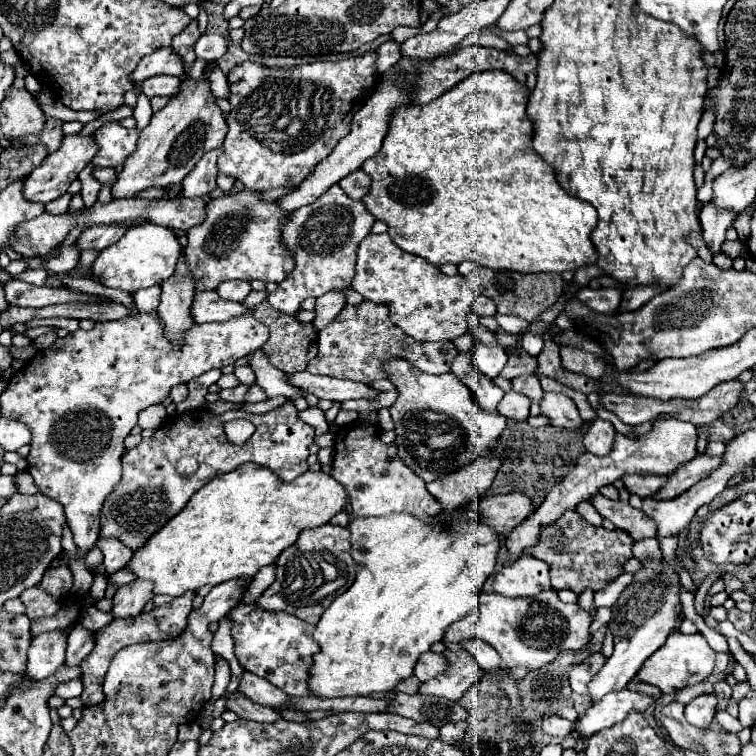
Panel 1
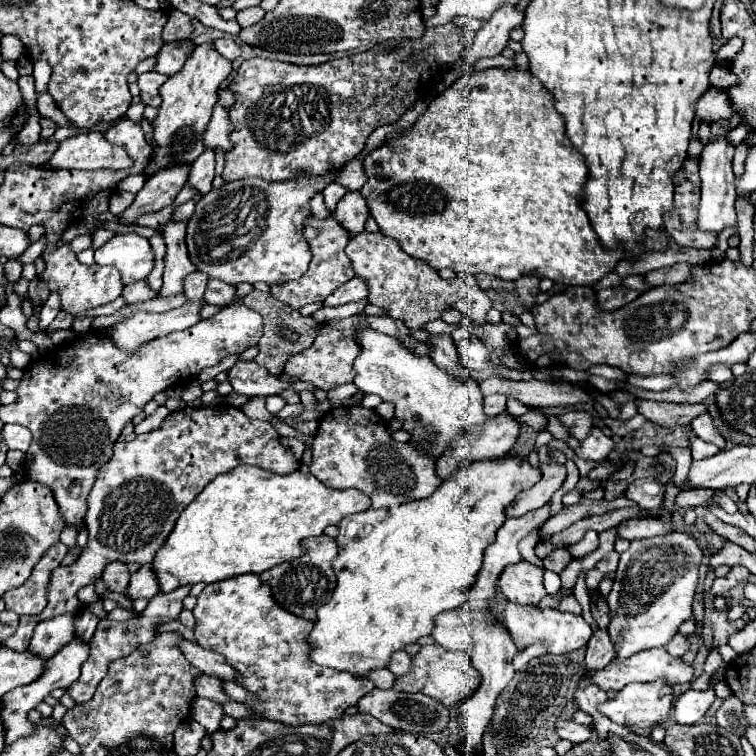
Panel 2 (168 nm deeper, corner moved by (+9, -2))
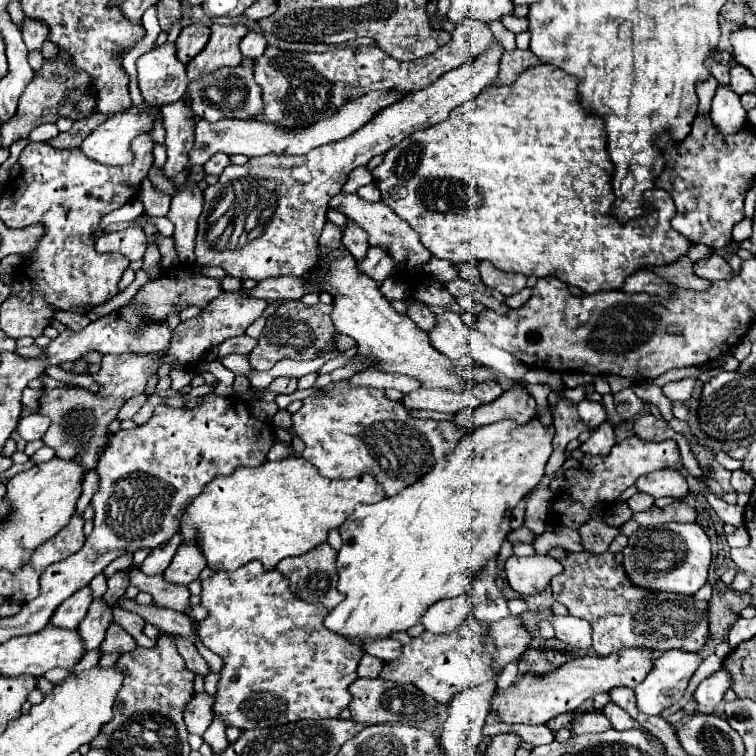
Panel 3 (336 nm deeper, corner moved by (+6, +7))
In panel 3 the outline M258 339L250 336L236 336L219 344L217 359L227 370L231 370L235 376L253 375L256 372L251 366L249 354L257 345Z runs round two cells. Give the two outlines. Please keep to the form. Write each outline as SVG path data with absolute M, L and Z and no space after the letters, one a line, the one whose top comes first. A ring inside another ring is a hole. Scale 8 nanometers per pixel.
M236 336L229 338L219 344L217 348L217 359L221 361L225 356L231 354L249 355L257 345L258 339L250 338L250 336Z
M231 354L225 356L220 362L227 370L231 370L235 376L248 377L253 375L253 372L256 372L253 366L251 366L249 355Z

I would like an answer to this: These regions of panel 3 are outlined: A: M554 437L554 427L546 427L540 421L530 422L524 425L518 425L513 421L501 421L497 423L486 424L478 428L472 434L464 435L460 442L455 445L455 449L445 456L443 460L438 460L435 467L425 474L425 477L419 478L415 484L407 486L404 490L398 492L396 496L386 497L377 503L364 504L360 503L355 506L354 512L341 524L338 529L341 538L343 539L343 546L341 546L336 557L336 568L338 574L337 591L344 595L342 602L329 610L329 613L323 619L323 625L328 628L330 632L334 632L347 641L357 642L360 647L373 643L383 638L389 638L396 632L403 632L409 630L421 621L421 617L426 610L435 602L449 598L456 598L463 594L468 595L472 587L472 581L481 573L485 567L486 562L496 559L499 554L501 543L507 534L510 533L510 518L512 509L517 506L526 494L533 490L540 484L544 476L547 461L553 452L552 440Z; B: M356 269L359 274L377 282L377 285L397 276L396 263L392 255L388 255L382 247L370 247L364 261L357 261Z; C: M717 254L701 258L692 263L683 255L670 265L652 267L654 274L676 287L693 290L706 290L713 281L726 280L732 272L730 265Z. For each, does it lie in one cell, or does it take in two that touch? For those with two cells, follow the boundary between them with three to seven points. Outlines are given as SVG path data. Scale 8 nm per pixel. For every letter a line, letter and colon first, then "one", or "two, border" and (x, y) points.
A: one
B: one
C: two, border (692, 263), (692, 271), (710, 282)

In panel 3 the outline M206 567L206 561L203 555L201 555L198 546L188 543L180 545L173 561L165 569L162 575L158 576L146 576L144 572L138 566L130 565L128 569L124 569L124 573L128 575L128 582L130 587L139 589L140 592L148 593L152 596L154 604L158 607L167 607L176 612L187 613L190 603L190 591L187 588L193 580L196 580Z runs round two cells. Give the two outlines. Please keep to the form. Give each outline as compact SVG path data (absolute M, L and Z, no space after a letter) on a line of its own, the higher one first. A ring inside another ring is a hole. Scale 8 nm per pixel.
M192 543L181 544L162 576L170 584L189 586L205 567L206 561L198 546Z
M130 565L123 570L128 575L130 587L152 596L158 607L167 607L176 612L187 613L190 603L188 586L170 584L162 575L146 576L138 566Z

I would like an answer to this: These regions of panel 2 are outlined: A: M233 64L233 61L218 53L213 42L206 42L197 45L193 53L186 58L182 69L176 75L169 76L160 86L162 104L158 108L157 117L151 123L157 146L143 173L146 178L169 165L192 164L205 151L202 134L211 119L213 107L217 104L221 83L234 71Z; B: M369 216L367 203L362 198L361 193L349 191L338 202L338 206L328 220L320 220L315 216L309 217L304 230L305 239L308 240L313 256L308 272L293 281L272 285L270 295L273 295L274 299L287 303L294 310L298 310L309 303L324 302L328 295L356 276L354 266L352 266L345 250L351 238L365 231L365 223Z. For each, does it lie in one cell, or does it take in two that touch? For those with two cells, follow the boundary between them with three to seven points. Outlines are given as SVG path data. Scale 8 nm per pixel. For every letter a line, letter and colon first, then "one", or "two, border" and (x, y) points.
A: one
B: two, border (332, 215), (336, 222), (351, 237)

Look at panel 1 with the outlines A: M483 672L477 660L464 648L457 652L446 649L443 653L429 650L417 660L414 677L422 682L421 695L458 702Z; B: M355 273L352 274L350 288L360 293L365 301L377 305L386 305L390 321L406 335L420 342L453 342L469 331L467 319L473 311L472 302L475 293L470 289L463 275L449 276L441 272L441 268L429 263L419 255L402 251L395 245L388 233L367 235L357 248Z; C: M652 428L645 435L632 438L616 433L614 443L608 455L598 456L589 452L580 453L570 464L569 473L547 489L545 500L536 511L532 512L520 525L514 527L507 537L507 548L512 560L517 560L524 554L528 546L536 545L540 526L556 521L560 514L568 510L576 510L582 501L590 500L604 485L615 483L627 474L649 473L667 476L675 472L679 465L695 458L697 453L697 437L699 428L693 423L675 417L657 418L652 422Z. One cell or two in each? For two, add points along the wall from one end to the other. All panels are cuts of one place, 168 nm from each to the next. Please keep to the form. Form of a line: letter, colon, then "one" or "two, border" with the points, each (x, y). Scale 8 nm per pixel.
A: two, border (444, 652), (447, 662), (445, 671), (422, 682)
B: one
C: one

